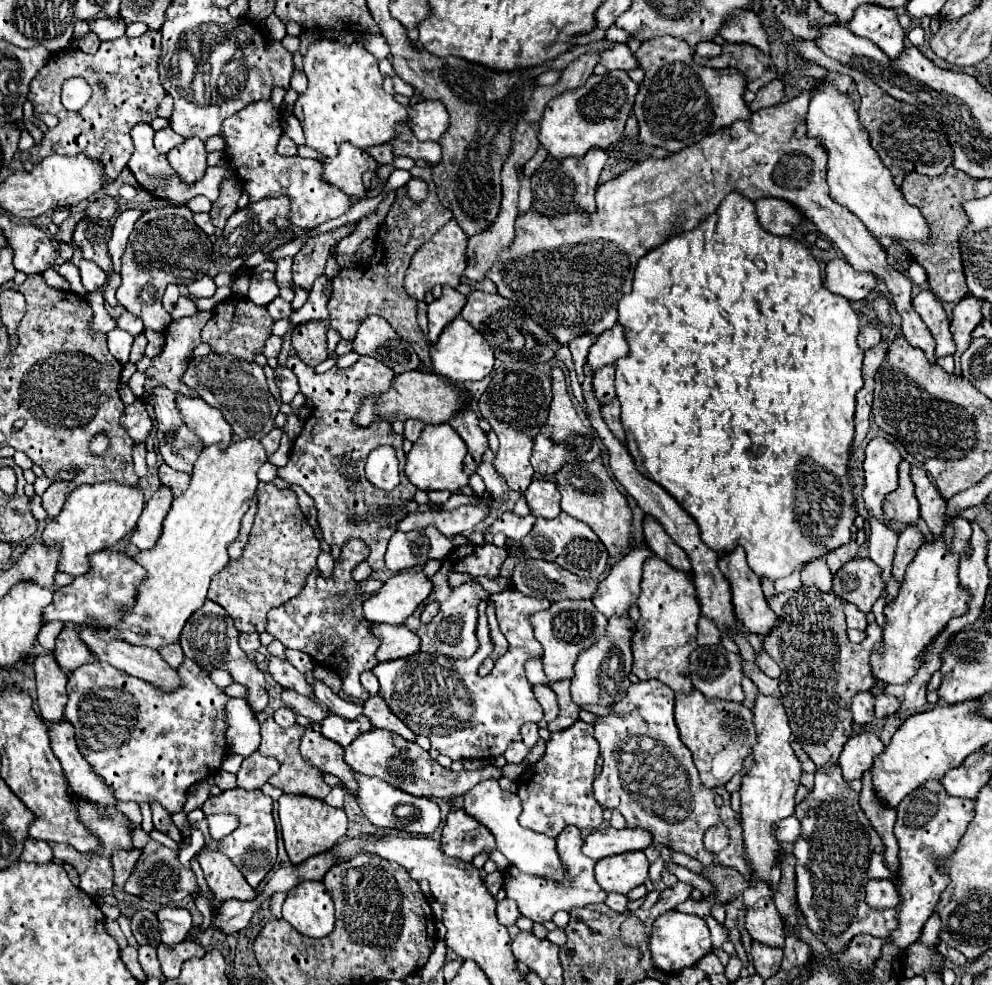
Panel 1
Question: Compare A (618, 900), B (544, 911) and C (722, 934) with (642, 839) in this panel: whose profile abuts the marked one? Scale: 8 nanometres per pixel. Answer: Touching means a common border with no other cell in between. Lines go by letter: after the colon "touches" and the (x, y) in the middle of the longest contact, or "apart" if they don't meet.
A: apart
B: touches (584, 853)
C: apart

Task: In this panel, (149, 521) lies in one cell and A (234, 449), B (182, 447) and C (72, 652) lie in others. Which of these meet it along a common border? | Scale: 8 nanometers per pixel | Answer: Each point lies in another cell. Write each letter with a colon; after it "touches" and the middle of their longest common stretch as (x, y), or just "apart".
A: touches (162, 528)
B: apart
C: apart

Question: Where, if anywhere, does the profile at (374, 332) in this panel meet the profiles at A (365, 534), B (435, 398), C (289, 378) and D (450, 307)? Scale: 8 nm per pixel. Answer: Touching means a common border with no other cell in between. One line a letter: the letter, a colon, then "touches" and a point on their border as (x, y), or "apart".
A: touches (380, 361)
B: touches (406, 371)
C: apart
D: apart

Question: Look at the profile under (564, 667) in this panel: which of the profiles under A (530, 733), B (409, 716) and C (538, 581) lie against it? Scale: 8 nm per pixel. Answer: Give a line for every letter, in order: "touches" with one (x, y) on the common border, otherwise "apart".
A: apart
B: touches (533, 629)
C: touches (571, 599)

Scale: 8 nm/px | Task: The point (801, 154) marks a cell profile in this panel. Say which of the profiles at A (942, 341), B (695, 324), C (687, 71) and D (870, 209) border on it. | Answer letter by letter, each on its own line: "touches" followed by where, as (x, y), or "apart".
A: touches (925, 324)
B: touches (633, 275)
C: touches (713, 132)
D: touches (826, 172)

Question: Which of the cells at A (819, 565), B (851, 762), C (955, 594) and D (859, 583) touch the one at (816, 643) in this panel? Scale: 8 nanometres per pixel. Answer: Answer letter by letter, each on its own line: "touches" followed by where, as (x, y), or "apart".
A: touches (816, 587)
B: touches (842, 748)
C: touches (873, 652)
D: touches (838, 595)

